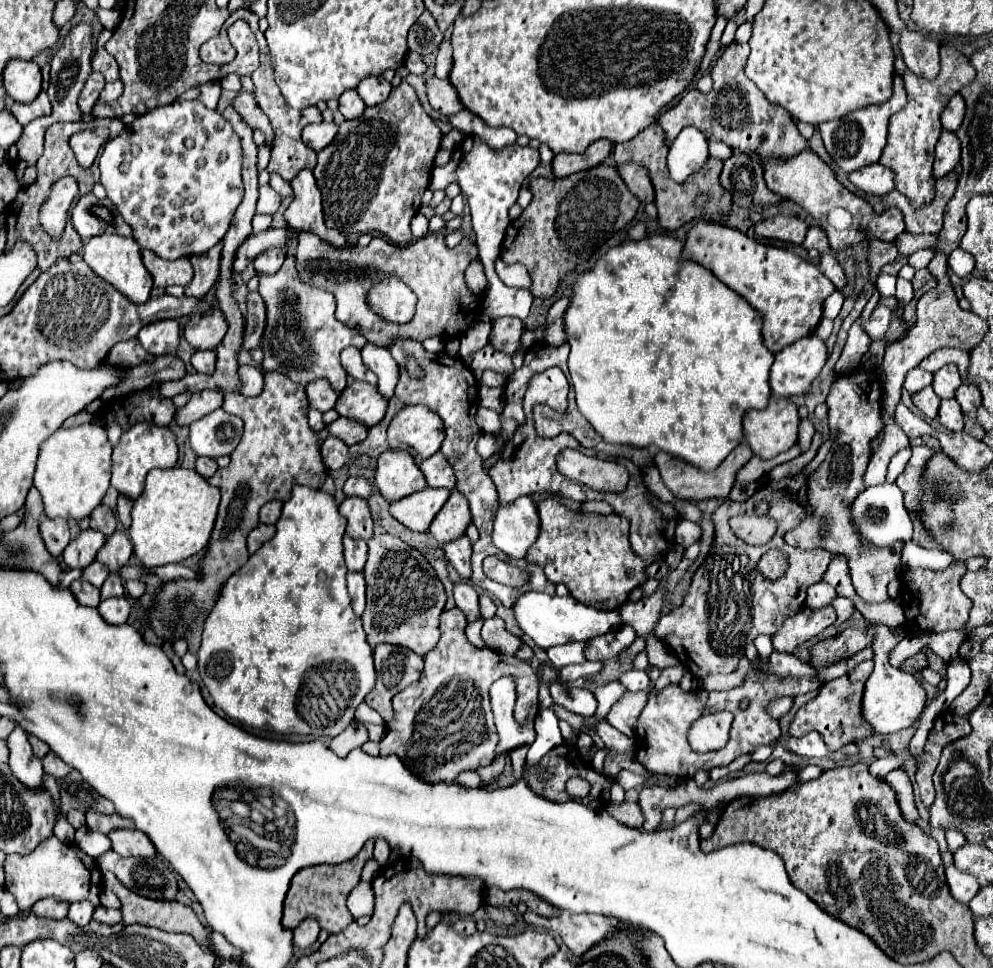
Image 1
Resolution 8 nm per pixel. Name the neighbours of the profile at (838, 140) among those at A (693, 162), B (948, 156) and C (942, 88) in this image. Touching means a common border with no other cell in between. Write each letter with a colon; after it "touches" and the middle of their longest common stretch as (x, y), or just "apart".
A: apart
B: apart
C: touches (891, 115)

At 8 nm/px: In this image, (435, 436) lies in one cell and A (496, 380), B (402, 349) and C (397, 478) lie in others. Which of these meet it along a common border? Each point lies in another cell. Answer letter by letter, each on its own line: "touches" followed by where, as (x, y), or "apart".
A: apart
B: touches (437, 415)
C: touches (406, 452)

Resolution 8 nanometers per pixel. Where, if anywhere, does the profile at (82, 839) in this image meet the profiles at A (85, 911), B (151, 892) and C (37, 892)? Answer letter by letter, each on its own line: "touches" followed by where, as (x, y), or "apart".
A: apart
B: touches (103, 853)
C: touches (83, 850)

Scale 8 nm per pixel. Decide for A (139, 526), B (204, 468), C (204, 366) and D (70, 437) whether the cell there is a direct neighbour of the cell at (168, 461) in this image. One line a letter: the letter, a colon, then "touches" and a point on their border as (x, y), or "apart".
A: touches (147, 474)
B: apart
C: apart
D: touches (111, 466)

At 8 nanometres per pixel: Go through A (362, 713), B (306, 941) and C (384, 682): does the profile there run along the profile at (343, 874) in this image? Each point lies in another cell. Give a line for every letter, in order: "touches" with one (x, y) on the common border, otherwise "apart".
A: apart
B: touches (305, 918)
C: apart

